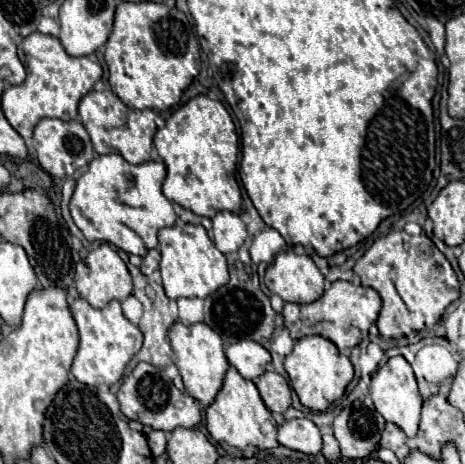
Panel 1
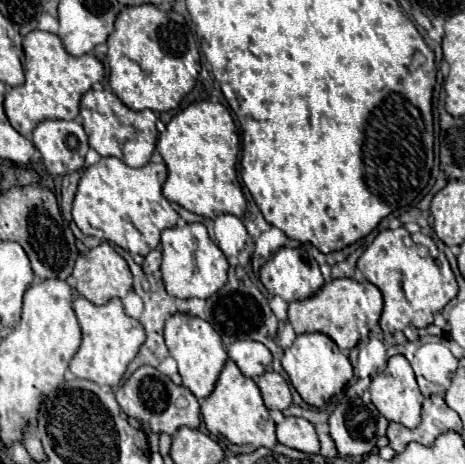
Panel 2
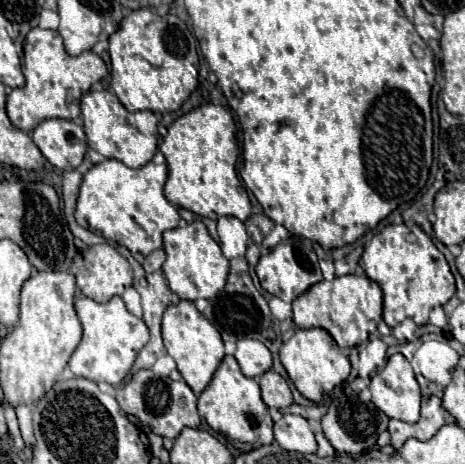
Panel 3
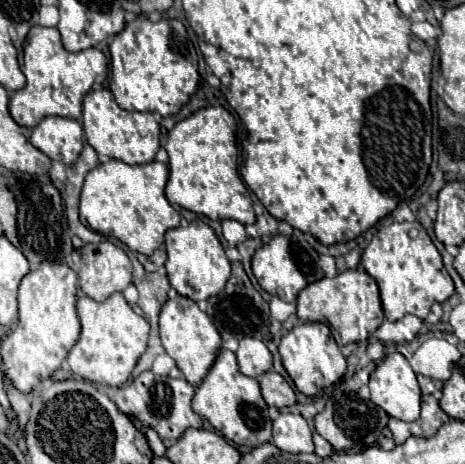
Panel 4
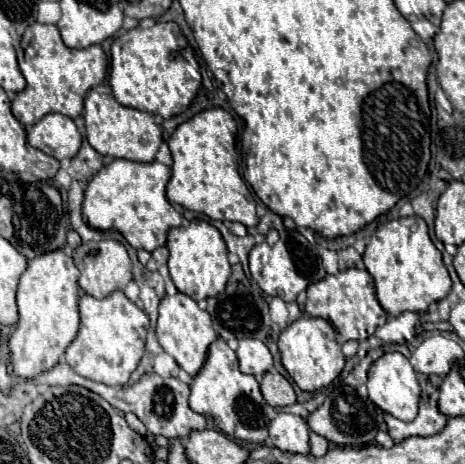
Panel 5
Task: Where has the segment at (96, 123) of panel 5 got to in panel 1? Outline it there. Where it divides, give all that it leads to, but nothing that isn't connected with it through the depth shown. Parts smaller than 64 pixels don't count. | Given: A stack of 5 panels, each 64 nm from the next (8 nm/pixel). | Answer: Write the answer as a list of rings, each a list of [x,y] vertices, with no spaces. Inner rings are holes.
[[[90,90],[80,100],[80,120],[90,134],[92,146],[98,154],[120,154],[130,164],[144,164],[150,160],[152,138],[156,134],[156,114],[152,110],[132,110],[114,92]]]

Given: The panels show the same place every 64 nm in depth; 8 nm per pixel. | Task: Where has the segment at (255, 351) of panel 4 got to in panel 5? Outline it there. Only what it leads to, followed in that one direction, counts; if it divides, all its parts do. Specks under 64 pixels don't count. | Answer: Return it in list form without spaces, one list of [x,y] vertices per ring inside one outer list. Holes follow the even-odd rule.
[[[244,338],[244,340],[240,340],[236,354],[238,354],[238,360],[240,360],[240,370],[244,374],[262,376],[272,366],[272,354],[270,354],[270,350],[266,348],[264,342],[260,342],[256,338]]]

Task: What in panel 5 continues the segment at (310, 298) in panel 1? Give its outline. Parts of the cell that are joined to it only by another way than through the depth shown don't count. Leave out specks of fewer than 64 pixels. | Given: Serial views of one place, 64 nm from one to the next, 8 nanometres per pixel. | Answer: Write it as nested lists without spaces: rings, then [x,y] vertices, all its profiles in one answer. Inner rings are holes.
[[[270,230],[270,232],[266,234],[266,240],[264,240],[262,244],[256,244],[256,246],[250,250],[248,262],[250,262],[250,274],[252,274],[252,278],[258,282],[258,286],[260,286],[266,294],[270,294],[270,296],[276,296],[276,294],[278,294],[278,288],[280,288],[280,296],[282,296],[284,302],[294,302],[302,290],[306,290],[312,282],[322,280],[322,276],[326,276],[326,270],[322,268],[322,262],[318,262],[318,278],[316,278],[316,274],[312,274],[312,268],[310,268],[310,274],[308,274],[308,270],[306,270],[306,274],[300,272],[300,270],[296,268],[294,260],[292,260],[290,250],[286,248],[286,242],[280,238],[280,232],[278,232],[278,230]]]

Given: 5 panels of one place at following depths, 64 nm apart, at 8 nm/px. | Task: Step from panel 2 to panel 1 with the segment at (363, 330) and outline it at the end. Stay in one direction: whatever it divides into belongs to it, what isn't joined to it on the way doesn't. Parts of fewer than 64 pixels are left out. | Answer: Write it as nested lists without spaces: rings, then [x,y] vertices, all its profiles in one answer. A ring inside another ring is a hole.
[[[336,280],[330,284],[328,290],[324,290],[324,294],[318,300],[304,304],[304,306],[306,310],[300,304],[290,304],[290,302],[284,304],[284,310],[282,310],[284,326],[290,330],[292,338],[298,340],[310,334],[320,334],[332,340],[340,350],[344,350],[344,348],[354,348],[360,340],[368,336],[370,326],[376,322],[380,314],[382,300],[374,288],[368,288],[362,284],[354,286],[352,282]]]

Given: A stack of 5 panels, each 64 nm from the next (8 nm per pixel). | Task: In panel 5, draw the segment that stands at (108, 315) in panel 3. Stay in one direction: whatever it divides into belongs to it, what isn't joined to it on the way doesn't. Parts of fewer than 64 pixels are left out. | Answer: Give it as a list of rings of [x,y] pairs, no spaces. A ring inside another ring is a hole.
[[[112,292],[110,296],[98,300],[84,294],[80,298],[80,330],[76,338],[66,348],[64,360],[72,370],[94,382],[108,386],[122,386],[128,382],[130,374],[136,370],[148,332],[148,316],[142,308],[130,302],[124,292]]]

